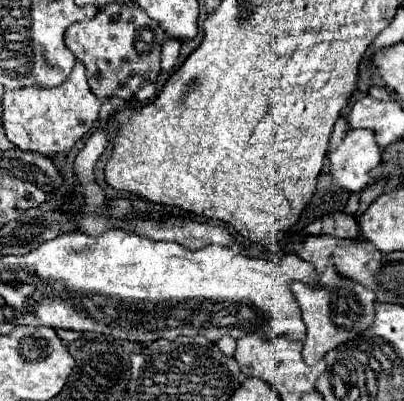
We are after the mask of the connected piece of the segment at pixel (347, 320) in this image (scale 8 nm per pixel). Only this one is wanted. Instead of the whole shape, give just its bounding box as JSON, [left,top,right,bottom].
[291,267,375,365]

